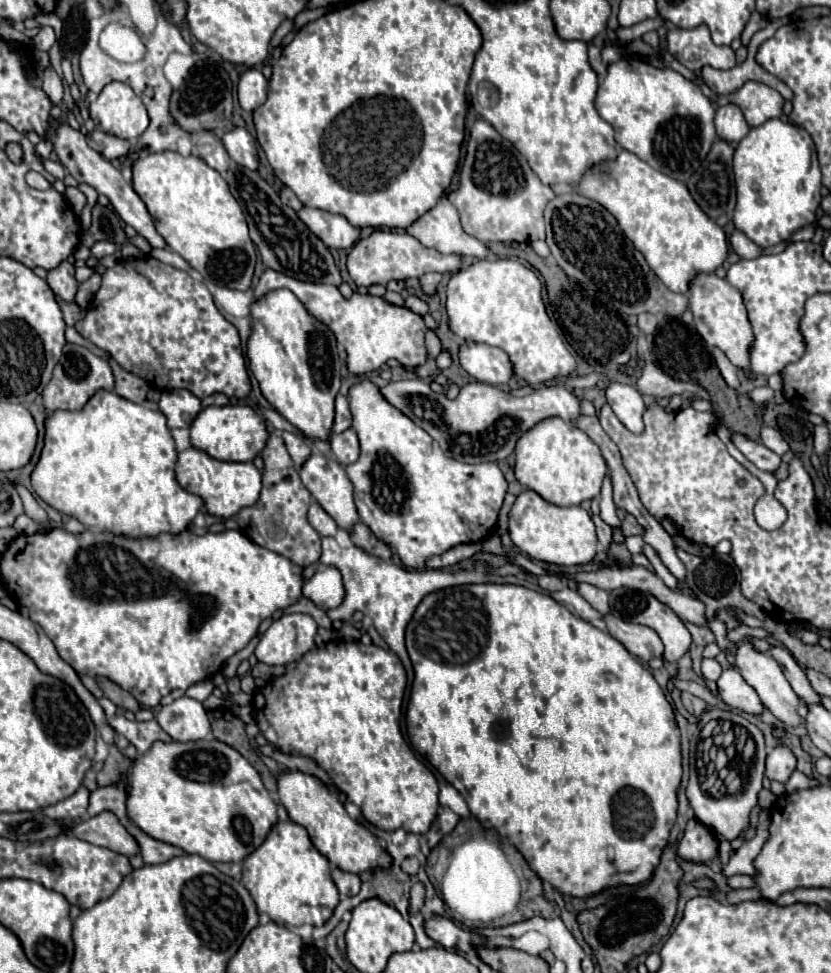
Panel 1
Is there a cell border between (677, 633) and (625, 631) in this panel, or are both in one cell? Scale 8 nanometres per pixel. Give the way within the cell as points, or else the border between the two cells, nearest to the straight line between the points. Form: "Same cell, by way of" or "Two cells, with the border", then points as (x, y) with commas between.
Two cells, with the border (610, 613), (617, 618), (622, 618), (625, 622), (642, 624), (655, 630), (664, 644), (663, 659)

